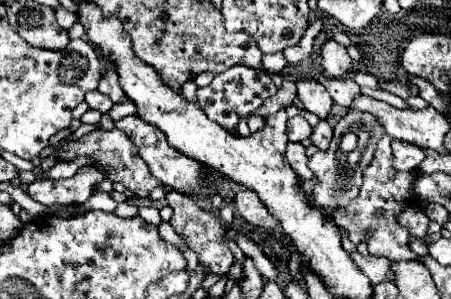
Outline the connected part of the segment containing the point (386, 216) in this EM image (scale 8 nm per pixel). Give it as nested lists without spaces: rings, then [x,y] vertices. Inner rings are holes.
[[[391,139],[377,143],[377,155],[373,163],[365,169],[363,185],[359,195],[347,205],[339,207],[333,215],[333,221],[345,229],[351,243],[367,243],[369,253],[387,257],[391,261],[409,261],[411,249],[409,249],[409,233],[407,227],[403,227],[397,219],[407,209],[409,201],[413,199],[413,183],[417,179],[417,171],[405,171],[399,173],[393,169],[393,151],[391,151]],[[401,197],[401,199],[395,199]]]

